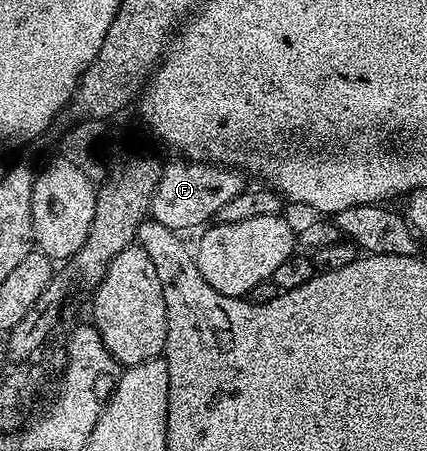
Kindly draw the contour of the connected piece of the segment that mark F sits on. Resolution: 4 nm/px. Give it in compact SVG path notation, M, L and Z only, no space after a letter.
M175 160L179 162L166 163L163 166L161 180L155 185L150 221L163 224L165 228L176 232L191 230L194 226L203 228L208 225L237 196L244 190L244 175L234 168L228 168L214 162L193 162L190 160Z

